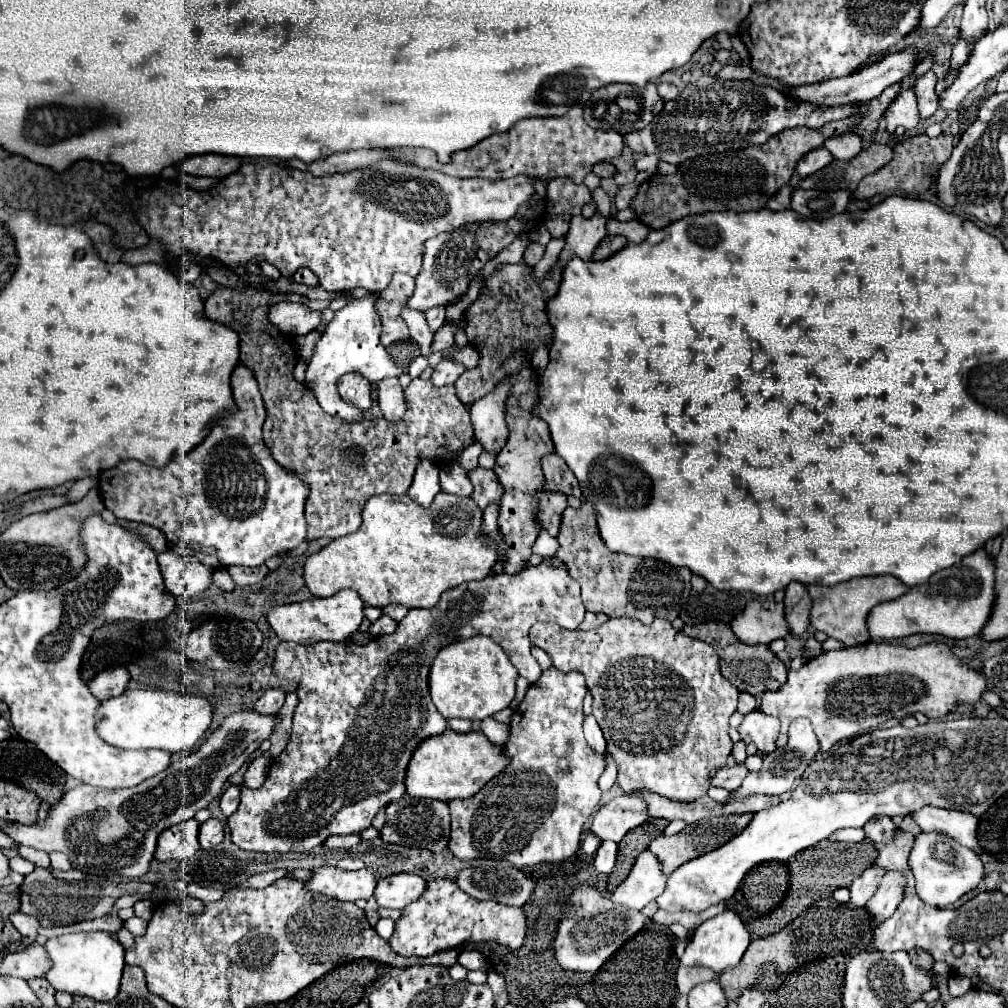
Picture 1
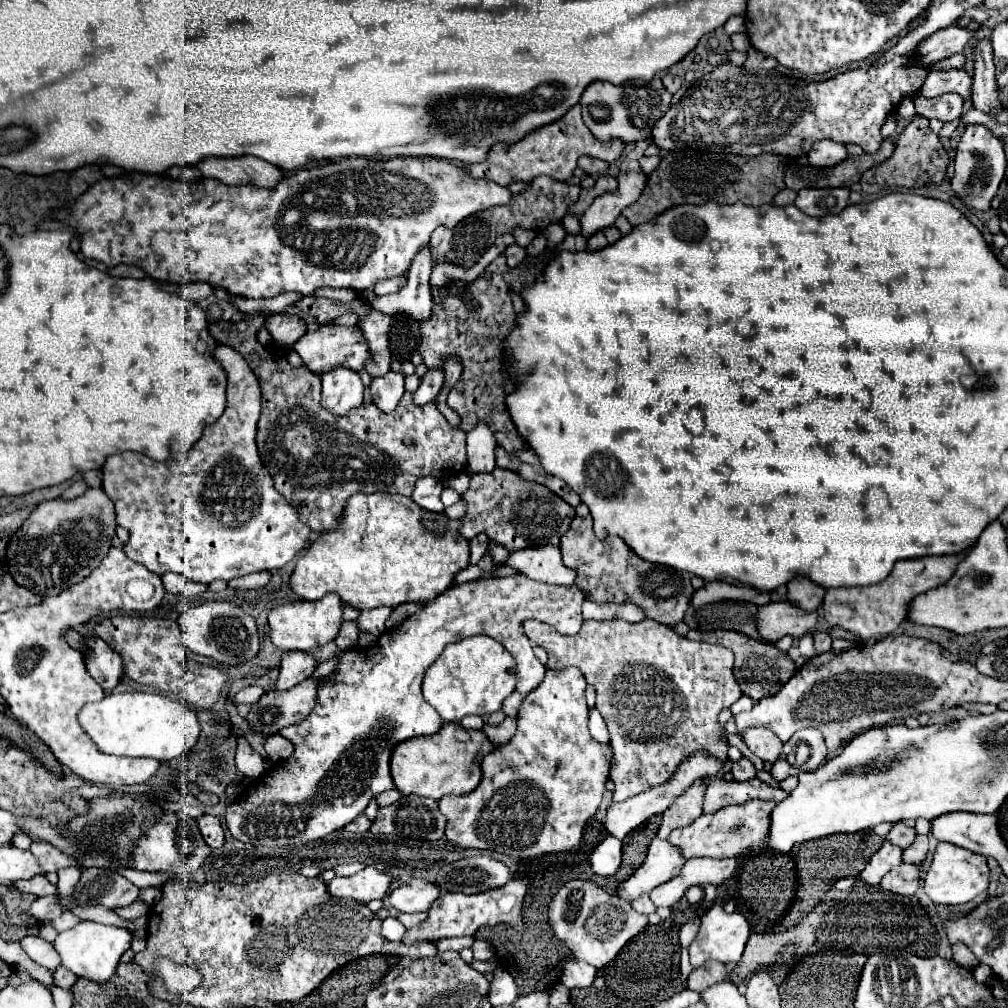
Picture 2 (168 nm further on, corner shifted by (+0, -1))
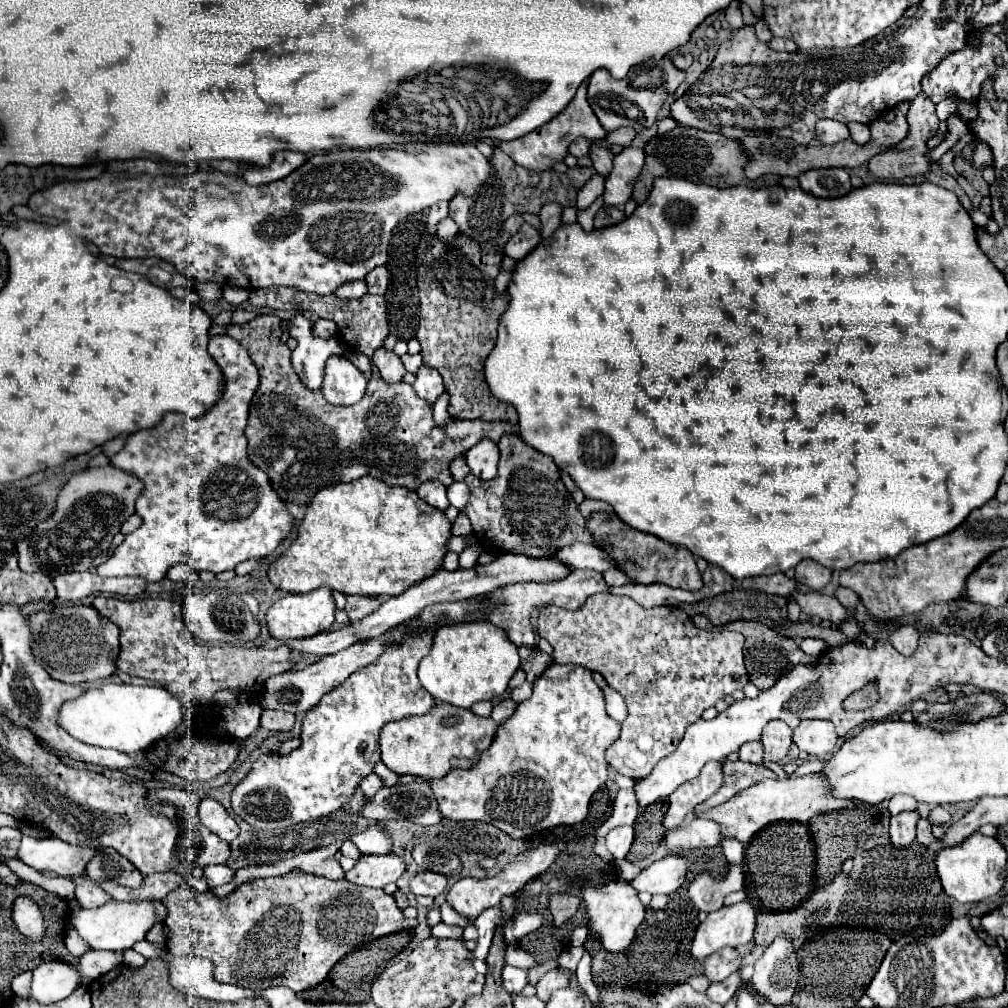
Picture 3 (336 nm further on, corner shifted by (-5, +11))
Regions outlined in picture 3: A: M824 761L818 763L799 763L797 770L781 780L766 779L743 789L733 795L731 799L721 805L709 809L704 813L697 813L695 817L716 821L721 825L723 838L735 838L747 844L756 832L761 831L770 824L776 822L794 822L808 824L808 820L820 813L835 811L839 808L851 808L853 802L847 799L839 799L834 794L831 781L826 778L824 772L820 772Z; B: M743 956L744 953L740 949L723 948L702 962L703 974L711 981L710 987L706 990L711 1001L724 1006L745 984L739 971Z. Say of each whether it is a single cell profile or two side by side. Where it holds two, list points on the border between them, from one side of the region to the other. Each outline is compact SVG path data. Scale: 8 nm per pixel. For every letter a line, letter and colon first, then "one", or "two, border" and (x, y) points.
A: two, border (819, 772), (803, 775), (788, 777)
B: two, border (738, 971), (732, 972), (722, 980), (711, 982)

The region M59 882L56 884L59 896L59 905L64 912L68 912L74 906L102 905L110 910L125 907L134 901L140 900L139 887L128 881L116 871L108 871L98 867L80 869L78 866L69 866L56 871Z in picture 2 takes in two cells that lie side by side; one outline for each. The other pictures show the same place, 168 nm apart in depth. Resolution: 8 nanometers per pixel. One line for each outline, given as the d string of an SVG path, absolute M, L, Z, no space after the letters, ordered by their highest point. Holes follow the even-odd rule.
M69 866L56 871L57 875L59 875L59 882L56 884L59 898L69 898L69 896L72 896L76 883L81 878L81 872L82 869L78 866Z
M98 867L86 868L69 898L59 898L58 902L64 912L74 906L102 905L110 910L125 907L140 900L140 890L131 881L116 871Z

